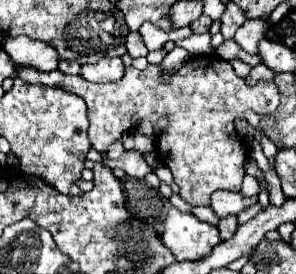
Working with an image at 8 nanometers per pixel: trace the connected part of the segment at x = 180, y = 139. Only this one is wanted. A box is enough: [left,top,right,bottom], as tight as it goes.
[16,57,280,205]

